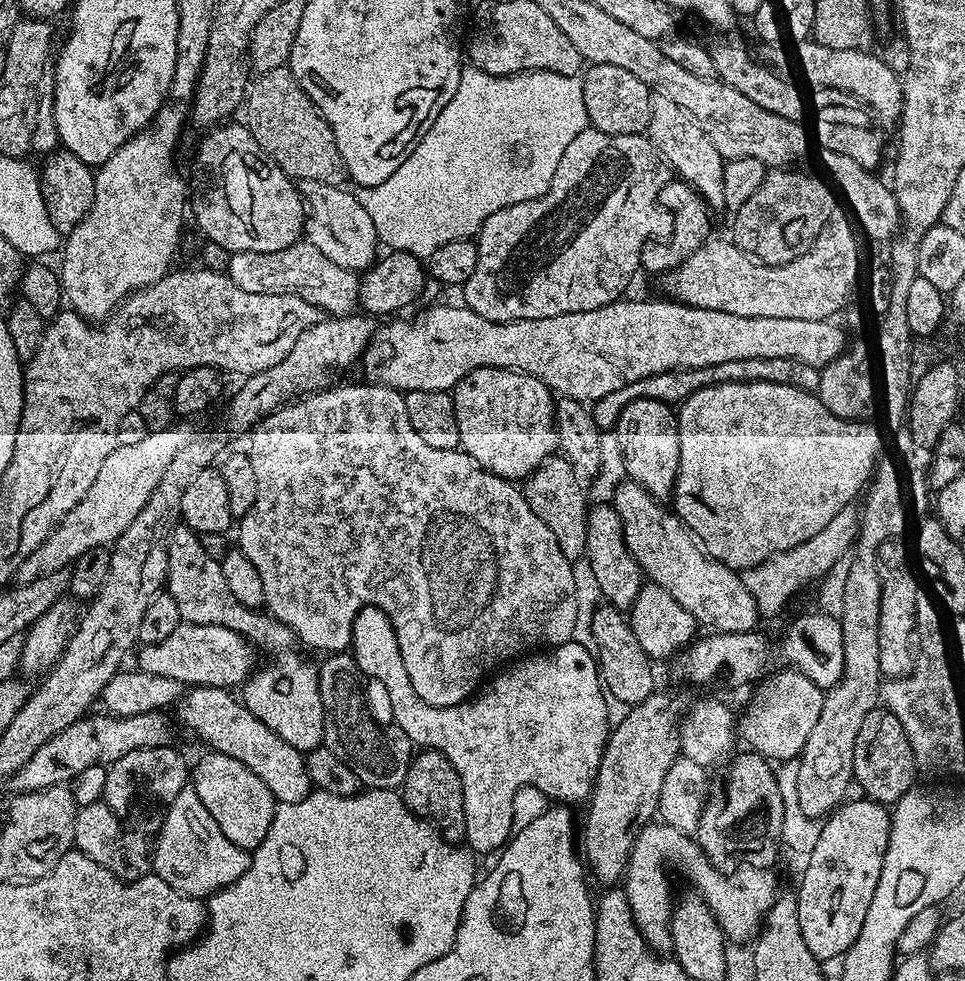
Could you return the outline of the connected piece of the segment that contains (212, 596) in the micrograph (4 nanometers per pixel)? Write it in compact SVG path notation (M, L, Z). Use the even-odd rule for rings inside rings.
M183 526L173 528L168 539L168 579L166 591L178 602L178 614L186 624L205 624L206 626L226 626L226 630L234 630L239 636L245 637L249 644L255 646L261 653L269 652L273 656L272 664L261 663L252 675L242 685L242 702L258 718L258 722L266 722L278 738L290 742L301 754L321 747L324 743L324 711L322 698L318 690L319 667L311 664L304 656L299 656L292 647L297 647L298 641L292 631L285 624L278 622L267 611L258 608L247 608L230 594L230 586L226 586L226 577L222 575L222 566L219 560L210 558L206 550L202 550L200 538L192 529Z

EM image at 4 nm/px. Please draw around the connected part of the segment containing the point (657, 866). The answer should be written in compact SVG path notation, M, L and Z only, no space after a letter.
M649 822L636 835L632 852L628 855L622 891L642 938L653 950L668 950L672 947L670 922L674 899L668 893L668 876L664 873L664 864L673 864L684 871L685 878L693 884L689 885L716 915L720 929L729 941L751 941L759 932L764 915L778 895L776 876L772 870L745 866L735 874L722 872L705 858L704 851L689 833L679 832L674 826L663 822Z

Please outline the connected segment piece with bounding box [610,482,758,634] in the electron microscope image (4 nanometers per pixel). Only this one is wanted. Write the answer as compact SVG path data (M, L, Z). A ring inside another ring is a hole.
M623 482L610 497L622 524L624 542L649 581L663 586L666 594L696 619L697 625L713 633L751 632L757 627L756 602L748 592L745 577L737 569L713 560L684 523L661 501L655 500L642 486Z

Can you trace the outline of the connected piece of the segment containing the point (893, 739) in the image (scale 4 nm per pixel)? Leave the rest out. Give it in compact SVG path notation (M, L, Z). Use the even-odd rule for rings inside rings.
M883 706L870 710L870 714L862 718L862 726L858 726L858 738L854 738L852 778L855 787L860 787L867 799L891 806L912 789L915 776L918 776L916 759L898 718Z

